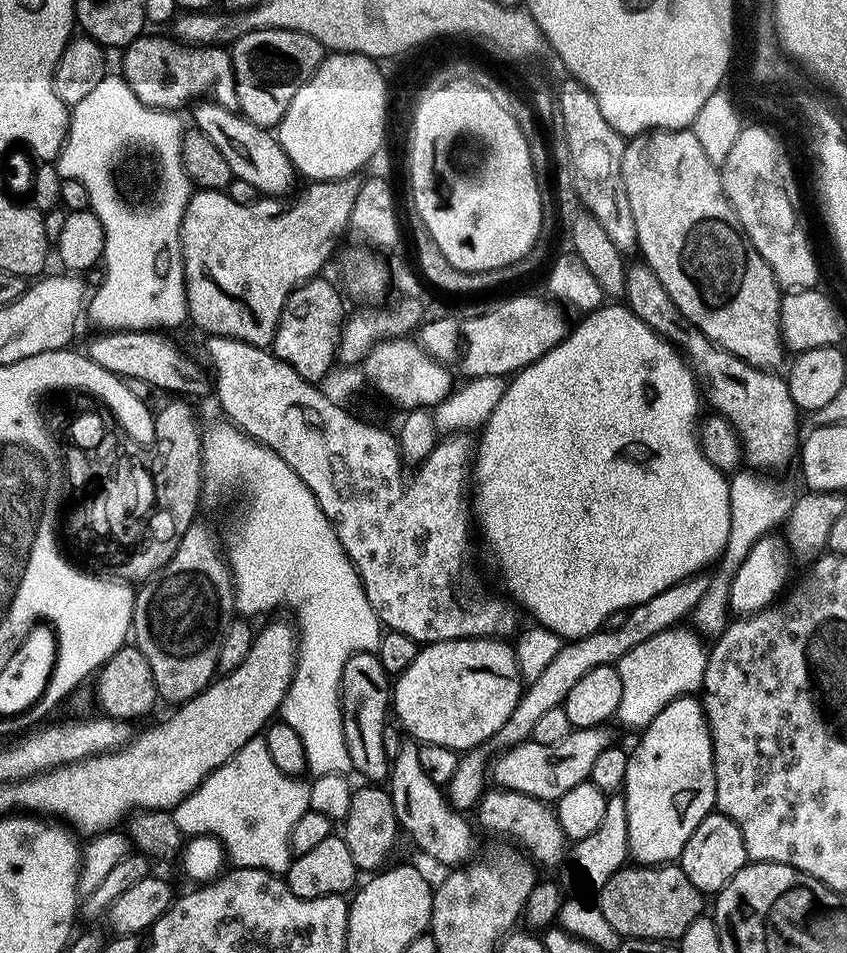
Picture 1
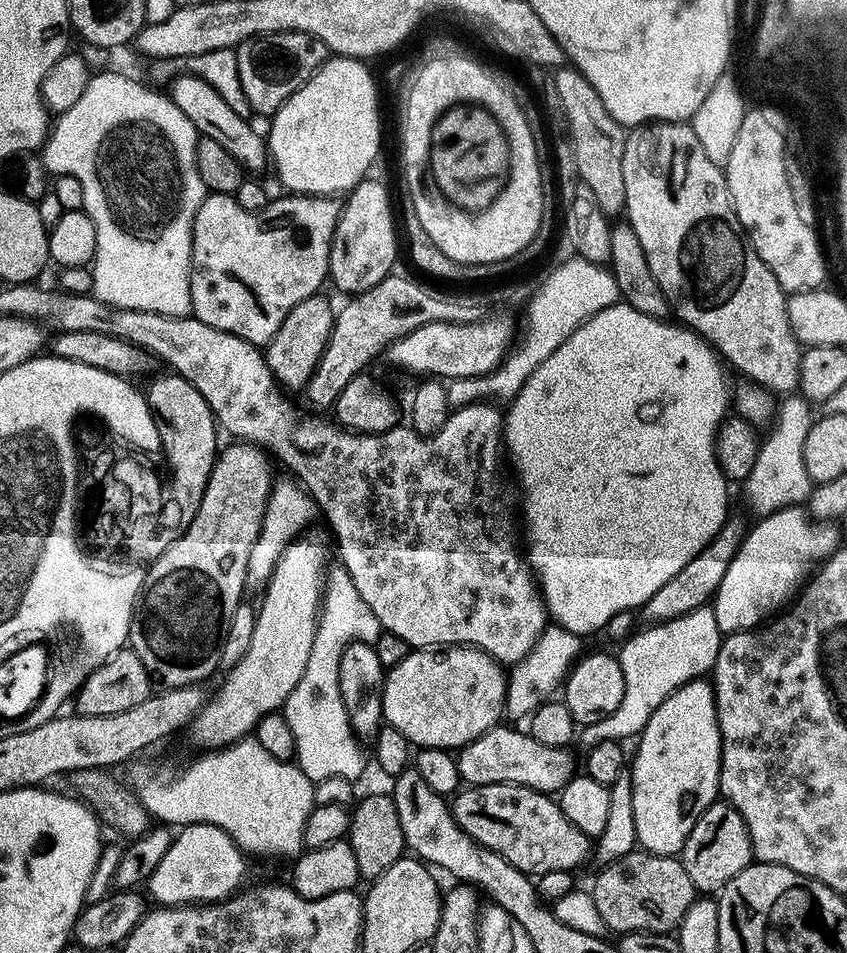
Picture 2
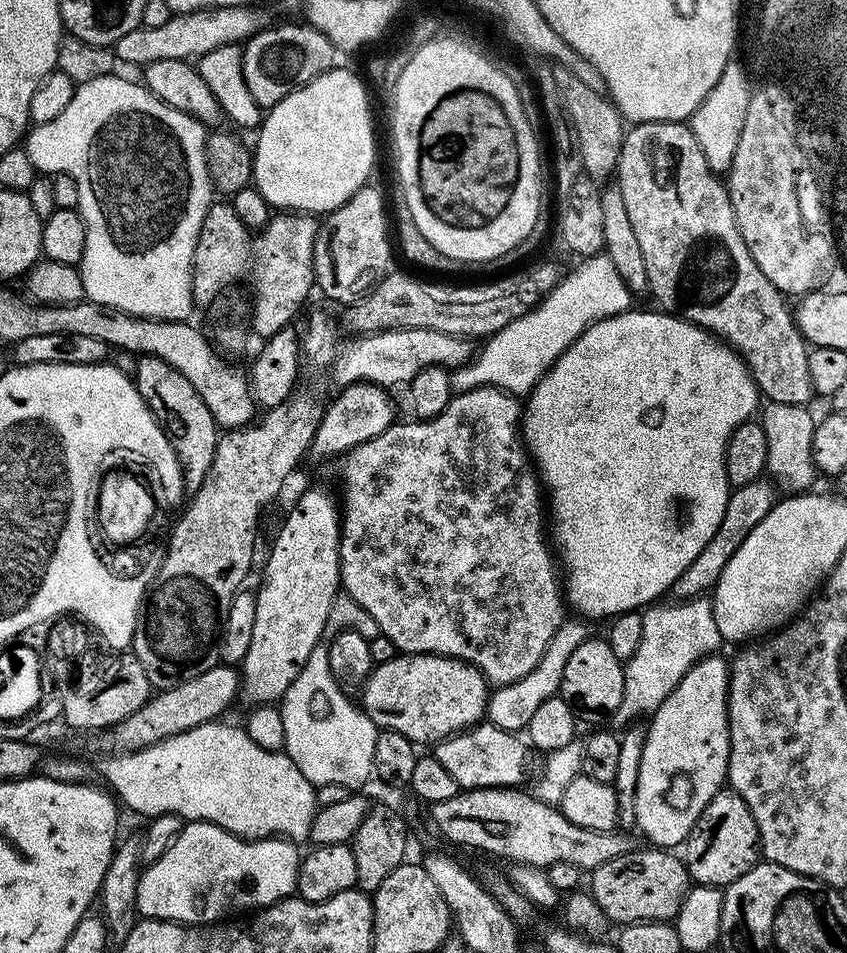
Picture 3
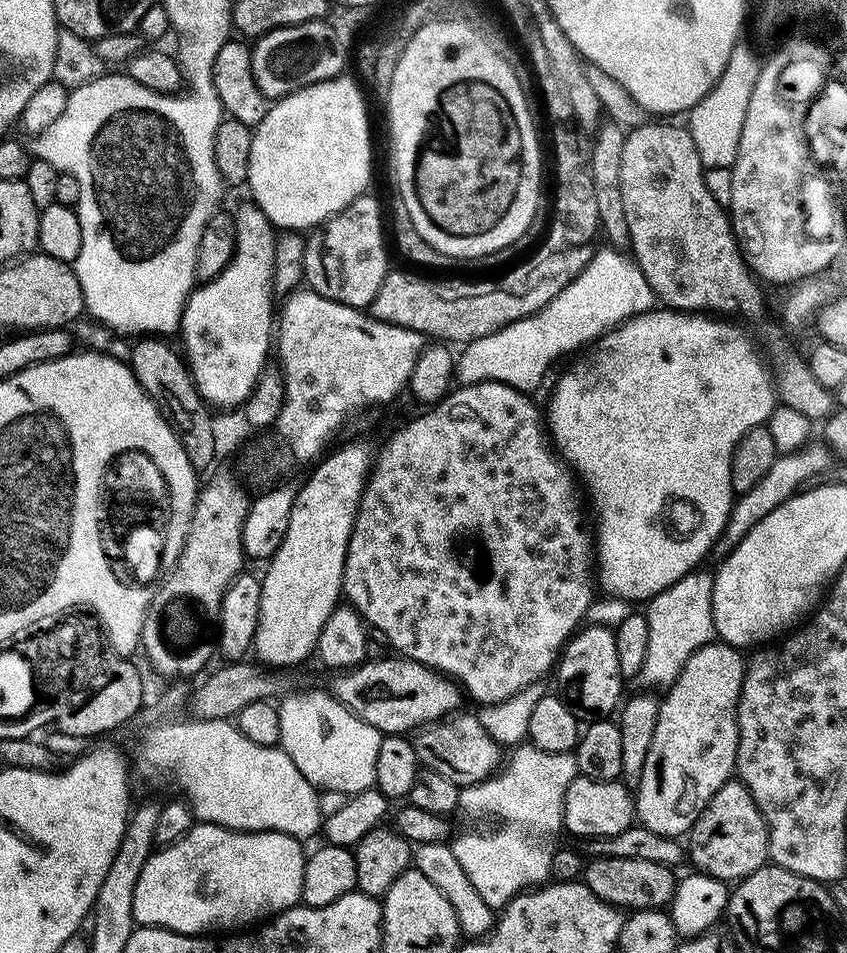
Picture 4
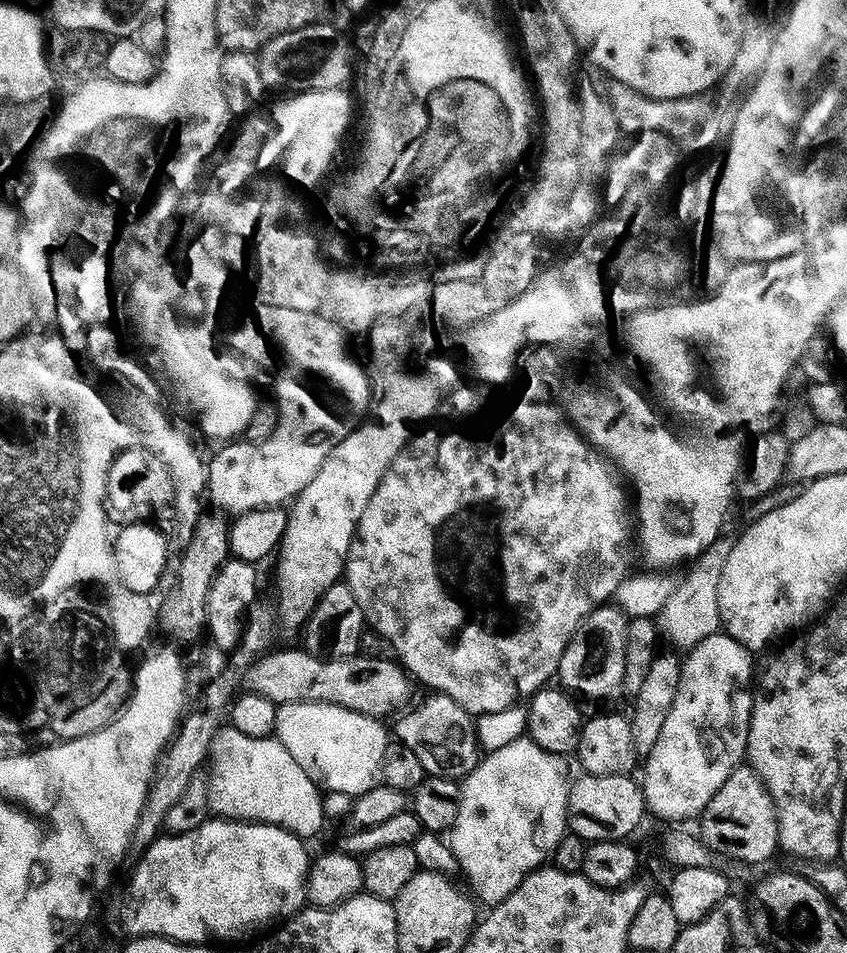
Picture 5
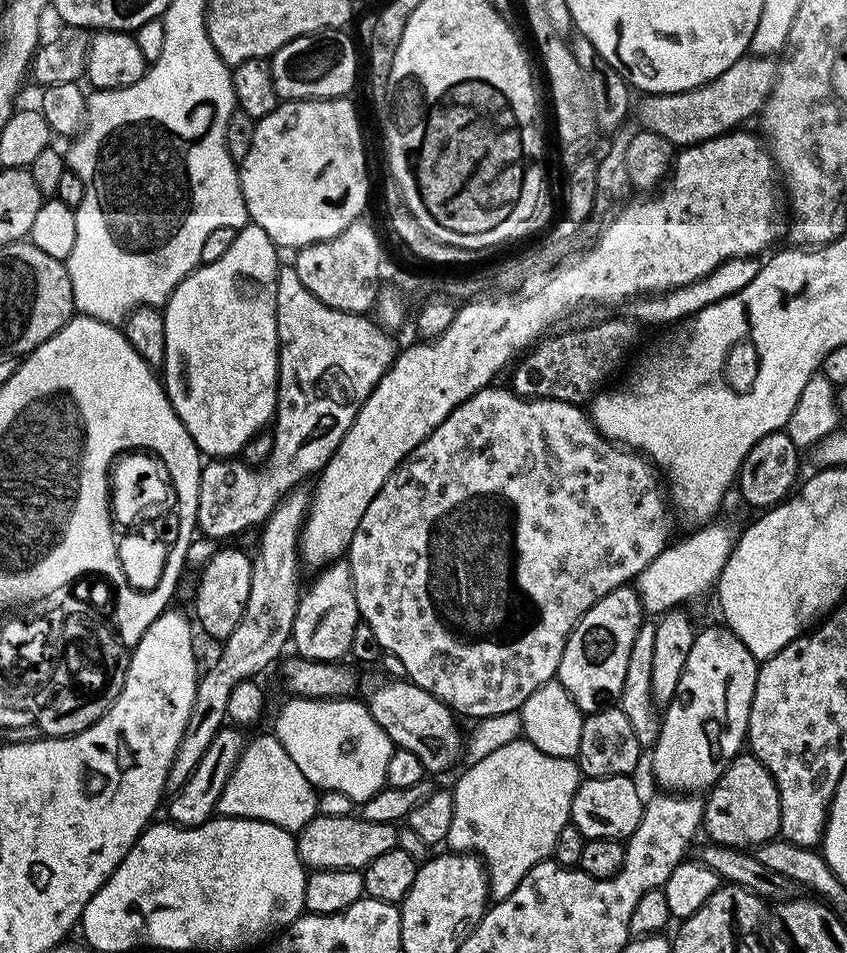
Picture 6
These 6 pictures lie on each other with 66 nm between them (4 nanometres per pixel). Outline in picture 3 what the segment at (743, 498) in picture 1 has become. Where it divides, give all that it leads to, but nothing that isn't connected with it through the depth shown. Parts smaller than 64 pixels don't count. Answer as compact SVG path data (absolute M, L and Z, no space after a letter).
M769 401L760 416L760 423L766 434L767 473L777 485L787 493L796 494L809 491L817 479L815 464L812 461L813 432L816 429L816 418L810 414L811 409L801 404L774 403Z

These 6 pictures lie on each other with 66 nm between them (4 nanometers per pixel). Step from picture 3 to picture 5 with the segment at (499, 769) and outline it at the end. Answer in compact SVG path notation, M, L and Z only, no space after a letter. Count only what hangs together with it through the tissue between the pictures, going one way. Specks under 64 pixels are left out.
M428 694L428 697L418 704L401 711L395 717L395 739L410 746L410 751L422 761L427 775L445 776L459 781L470 774L482 759L482 749L476 738L476 725L472 713L458 706L454 698L439 694Z

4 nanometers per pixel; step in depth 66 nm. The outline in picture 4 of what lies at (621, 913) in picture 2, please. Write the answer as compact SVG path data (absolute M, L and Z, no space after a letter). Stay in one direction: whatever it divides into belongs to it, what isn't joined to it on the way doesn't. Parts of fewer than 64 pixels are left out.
M596 856L589 859L584 865L583 883L602 902L613 904L621 910L635 910L638 908L664 908L671 905L672 896L676 893L678 883L677 873L664 864L658 862L646 862L646 858L618 858L617 856Z

